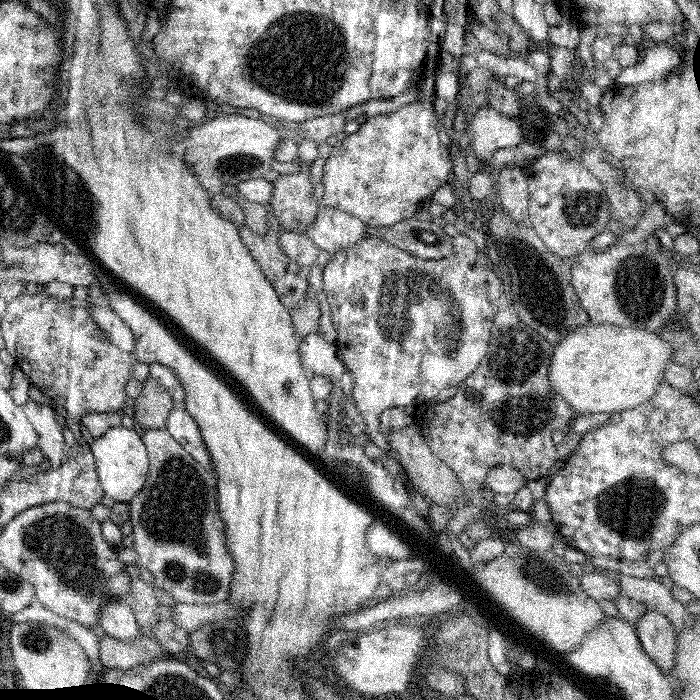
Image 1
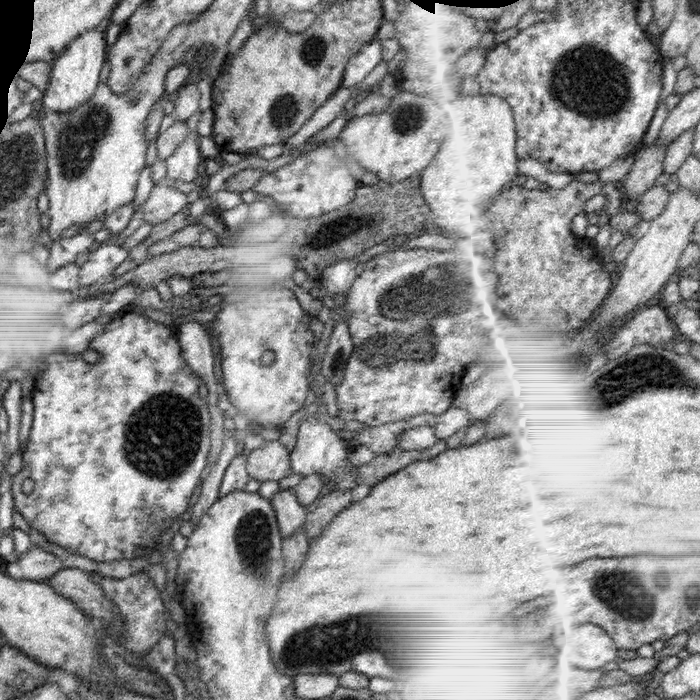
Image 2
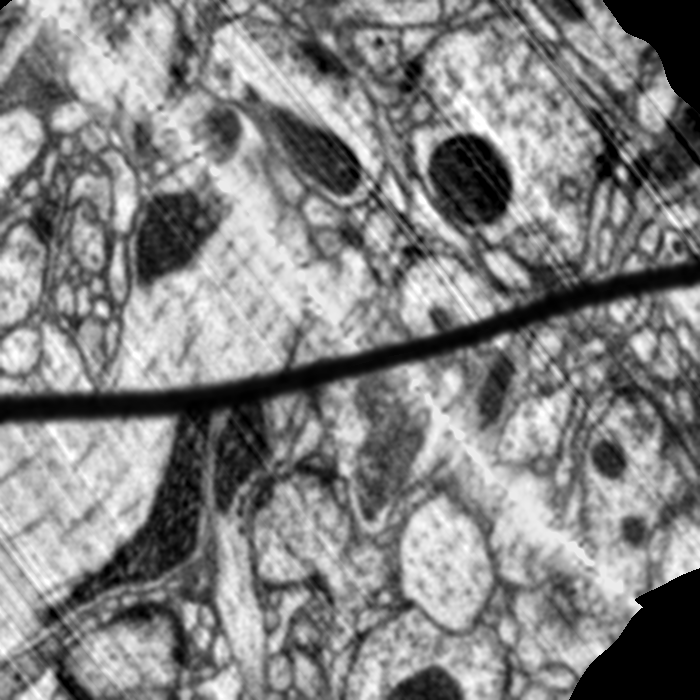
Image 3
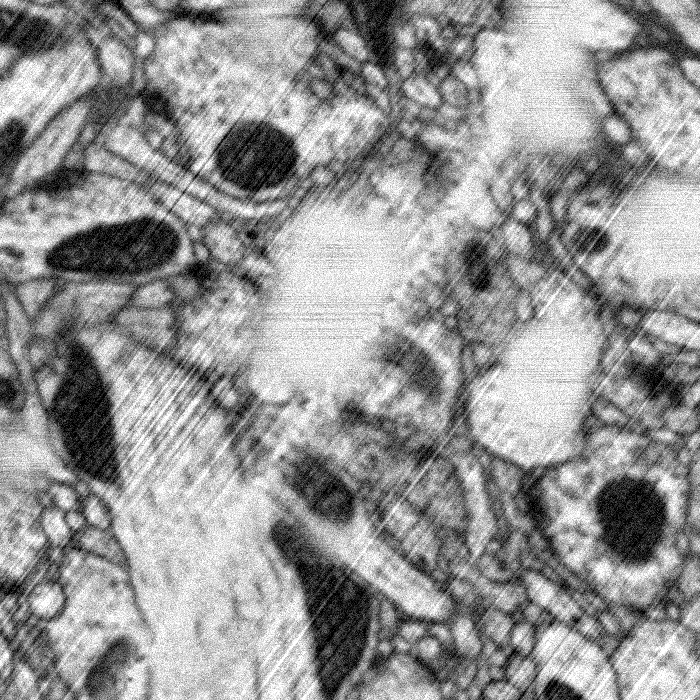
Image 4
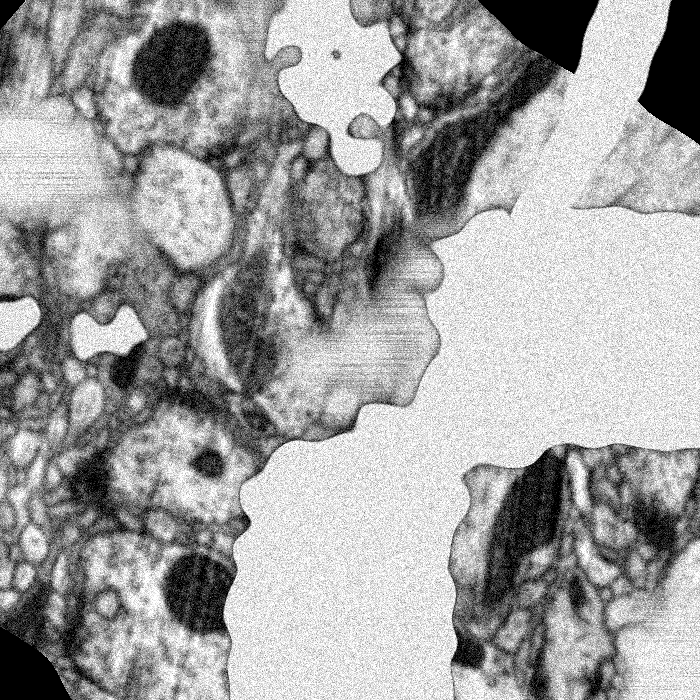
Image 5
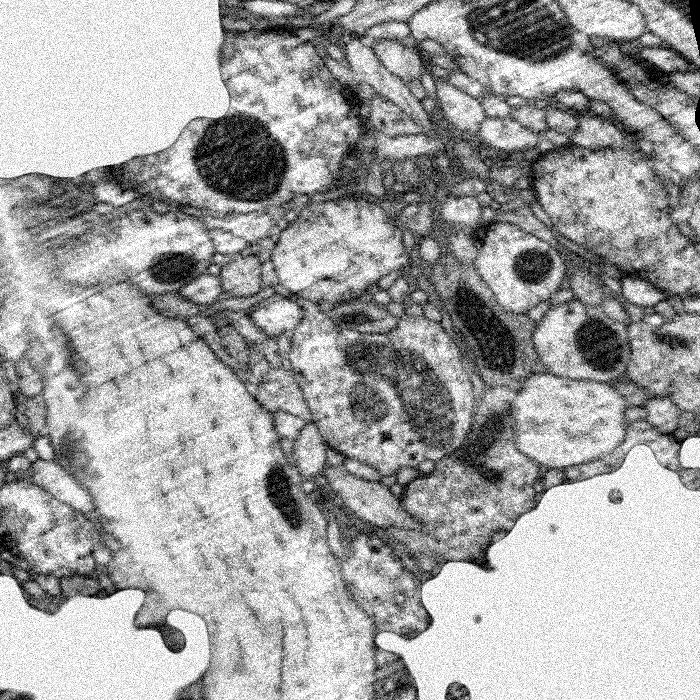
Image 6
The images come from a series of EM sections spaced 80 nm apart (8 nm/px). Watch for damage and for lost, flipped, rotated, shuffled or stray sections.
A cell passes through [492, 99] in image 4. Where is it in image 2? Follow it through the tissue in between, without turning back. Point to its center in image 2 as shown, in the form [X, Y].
[95, 155]

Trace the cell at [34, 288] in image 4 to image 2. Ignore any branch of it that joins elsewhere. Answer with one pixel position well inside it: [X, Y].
[316, 686]

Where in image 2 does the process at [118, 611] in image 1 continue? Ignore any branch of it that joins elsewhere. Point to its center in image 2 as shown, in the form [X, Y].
[693, 674]

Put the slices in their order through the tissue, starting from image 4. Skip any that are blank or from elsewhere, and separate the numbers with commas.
4, 5, 3, 2, 6, 1

